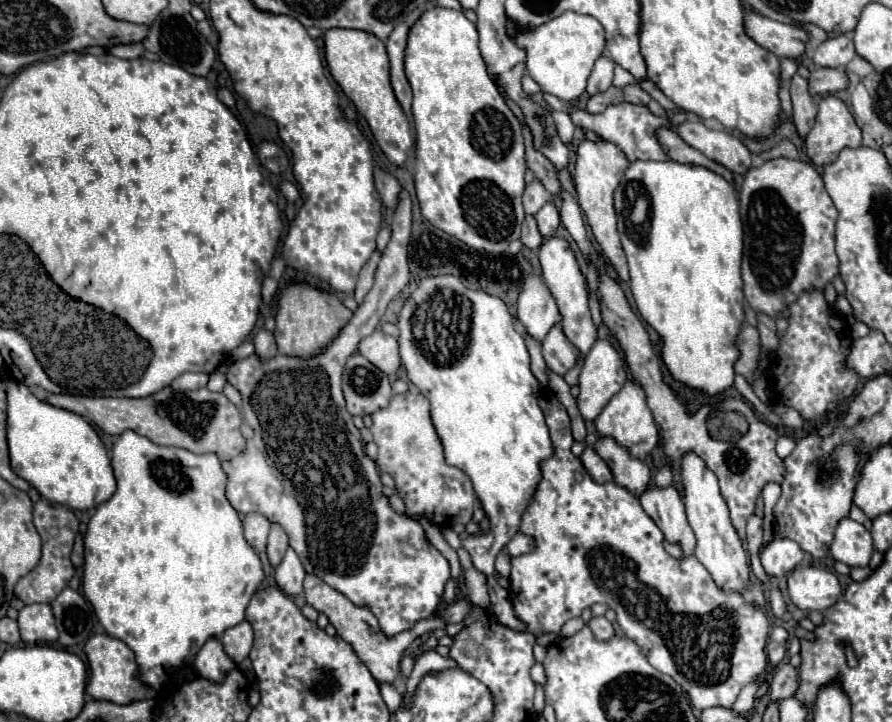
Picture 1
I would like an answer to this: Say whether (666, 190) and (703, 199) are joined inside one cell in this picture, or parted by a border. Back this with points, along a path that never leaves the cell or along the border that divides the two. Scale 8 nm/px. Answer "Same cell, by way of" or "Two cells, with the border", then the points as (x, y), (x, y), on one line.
Same cell, by way of (685, 191)

